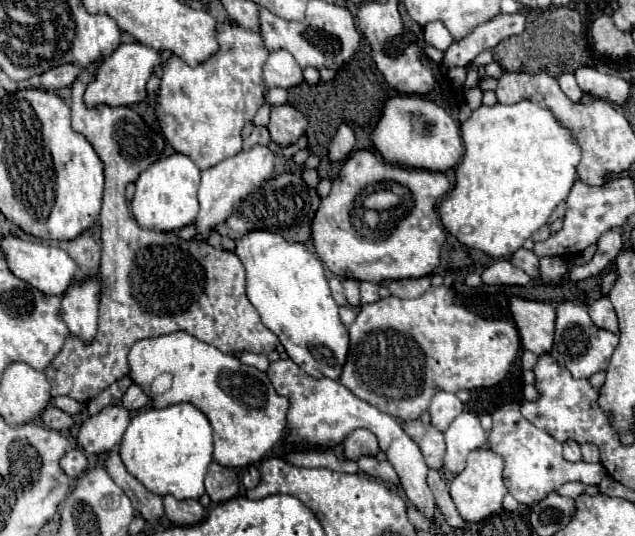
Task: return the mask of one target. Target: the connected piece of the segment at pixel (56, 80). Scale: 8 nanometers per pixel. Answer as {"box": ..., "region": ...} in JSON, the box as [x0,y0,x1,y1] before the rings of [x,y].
{"box":[40,63,80,91],"region":[[[66,63],[66,65],[58,65],[58,67],[52,67],[50,71],[42,73],[40,81],[42,81],[44,89],[56,91],[62,87],[70,87],[74,83],[74,79],[78,77],[78,73],[80,73],[80,69],[76,65]]]}

